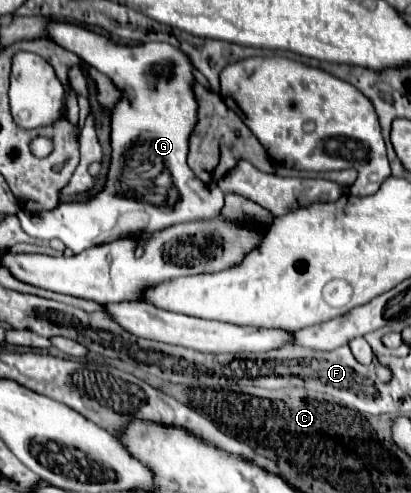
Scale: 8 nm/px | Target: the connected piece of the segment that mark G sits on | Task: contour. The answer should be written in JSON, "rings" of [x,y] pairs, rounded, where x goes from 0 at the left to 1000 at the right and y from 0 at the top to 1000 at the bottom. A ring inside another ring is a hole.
{"rings":[[[124,45],[119,77],[265,154],[294,187],[294,203],[270,219],[275,325],[265,337],[294,341],[280,349],[294,365],[294,381],[275,377],[280,402],[290,402],[290,410],[260,406],[260,394],[246,385],[207,410],[148,410],[114,430],[75,434],[46,426],[41,442],[51,462],[56,454],[71,454],[71,462],[80,458],[80,471],[66,471],[75,483],[144,483],[168,507],[178,507],[178,515],[192,515],[207,503],[275,491],[294,479],[343,479],[353,471],[363,479],[367,471],[426,450],[455,450],[465,442],[518,442],[543,422],[538,381],[499,377],[479,394],[455,377],[455,369],[470,361],[470,349],[455,333],[460,276],[479,252],[479,203],[470,187],[474,138],[460,114],[406,85],[290,93],[255,73],[158,45]],[[324,345],[343,349],[343,361],[333,353],[333,373],[319,373],[328,365],[309,365],[309,349]],[[144,450],[158,450],[158,462],[139,471],[119,467],[134,458],[144,462]]]}

